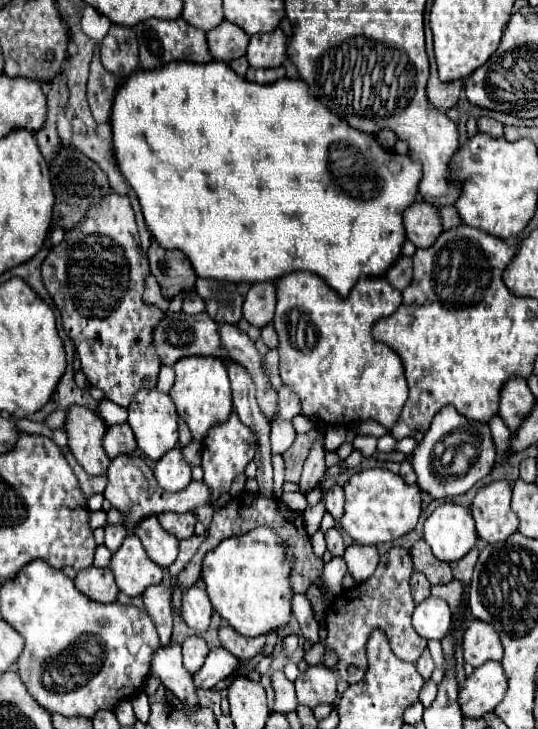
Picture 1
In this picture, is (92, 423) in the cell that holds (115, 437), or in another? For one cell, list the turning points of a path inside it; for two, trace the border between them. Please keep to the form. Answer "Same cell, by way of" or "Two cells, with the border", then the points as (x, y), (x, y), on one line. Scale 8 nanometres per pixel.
Two cells, with the border (107, 426), (106, 433), (103, 433), (103, 447), (106, 451), (106, 454), (111, 459)

